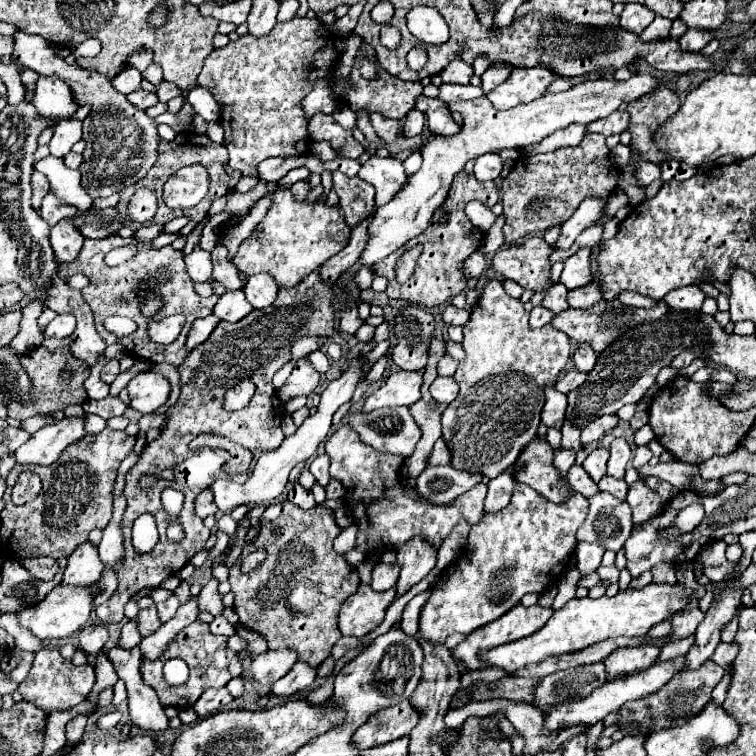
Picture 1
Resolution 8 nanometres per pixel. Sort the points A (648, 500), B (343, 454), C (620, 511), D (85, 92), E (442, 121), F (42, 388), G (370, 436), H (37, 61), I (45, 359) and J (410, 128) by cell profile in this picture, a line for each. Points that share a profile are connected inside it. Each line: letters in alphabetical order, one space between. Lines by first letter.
A
B
C
D H
E
F I
G
J

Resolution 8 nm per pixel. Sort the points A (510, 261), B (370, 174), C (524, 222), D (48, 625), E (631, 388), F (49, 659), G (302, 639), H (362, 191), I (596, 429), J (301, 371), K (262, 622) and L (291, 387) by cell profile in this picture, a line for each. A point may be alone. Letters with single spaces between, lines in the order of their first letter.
A
B
C
D
E
F
G K
H
I
J L

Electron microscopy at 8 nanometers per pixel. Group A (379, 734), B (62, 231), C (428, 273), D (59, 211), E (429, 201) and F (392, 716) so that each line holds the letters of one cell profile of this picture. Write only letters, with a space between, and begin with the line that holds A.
A F
B
C
D
E

